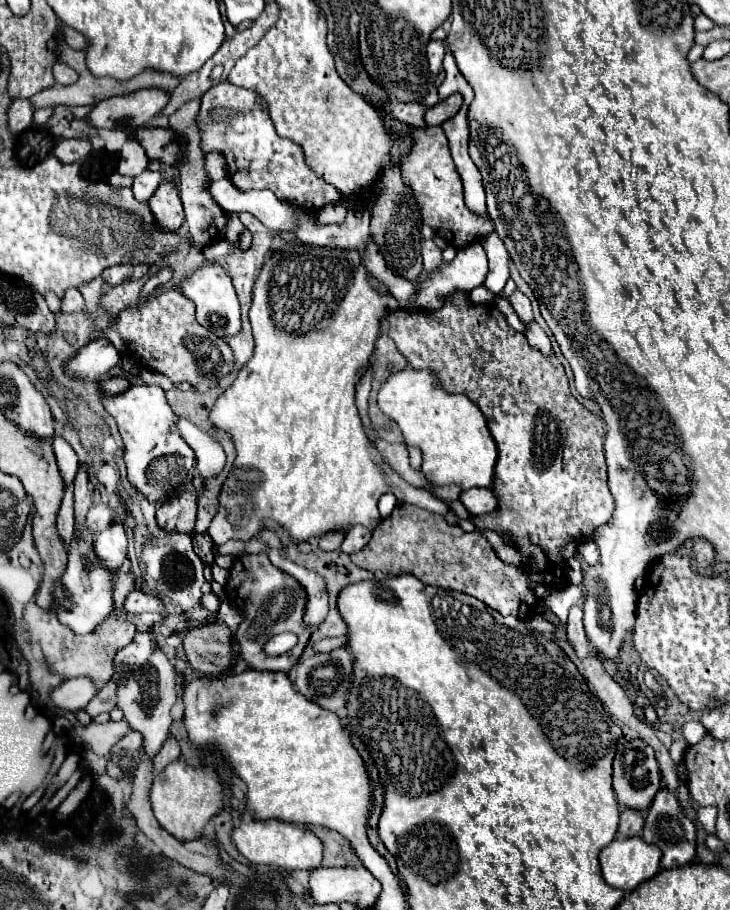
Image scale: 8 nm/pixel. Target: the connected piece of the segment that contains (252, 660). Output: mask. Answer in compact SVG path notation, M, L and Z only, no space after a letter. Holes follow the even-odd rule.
M266 553L258 555L238 555L234 565L230 567L230 579L226 585L226 593L230 595L232 603L240 609L244 615L240 627L238 627L238 643L242 651L242 659L248 661L250 669L260 669L260 671L288 671L292 665L298 663L312 631L304 623L304 611L306 611L306 591L304 587L288 573L276 569L270 565ZM292 631L298 635L298 643L290 653L270 657L264 653L264 645L270 637L276 633Z

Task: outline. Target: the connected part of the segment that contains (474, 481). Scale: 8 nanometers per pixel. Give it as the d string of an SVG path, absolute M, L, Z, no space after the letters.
M406 367L392 373L378 391L378 407L400 425L408 445L422 449L422 473L434 485L456 483L462 489L492 487L498 451L486 417L466 395L444 393L432 369Z

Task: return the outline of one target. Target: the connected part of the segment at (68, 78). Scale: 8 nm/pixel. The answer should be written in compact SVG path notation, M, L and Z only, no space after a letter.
M56 61L56 65L54 65L54 79L60 85L70 85L70 83L74 83L78 79L78 73L72 67L68 67L66 63Z

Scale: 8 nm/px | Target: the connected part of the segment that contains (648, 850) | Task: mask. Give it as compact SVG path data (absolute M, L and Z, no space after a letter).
M616 837L600 853L602 875L608 885L632 891L646 879L652 879L660 871L662 851L654 843L646 843L638 837Z

